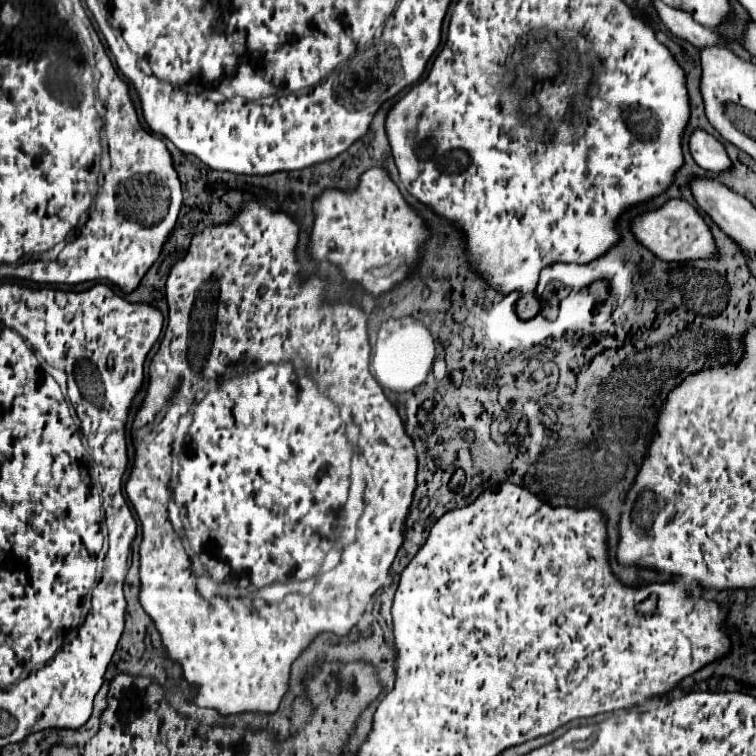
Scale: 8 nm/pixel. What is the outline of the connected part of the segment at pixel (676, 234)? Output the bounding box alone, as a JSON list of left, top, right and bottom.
[633,199,719,261]

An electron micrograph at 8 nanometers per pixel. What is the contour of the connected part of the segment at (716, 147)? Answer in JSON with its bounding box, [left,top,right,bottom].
[689,131,733,175]

